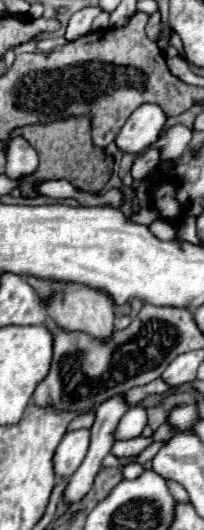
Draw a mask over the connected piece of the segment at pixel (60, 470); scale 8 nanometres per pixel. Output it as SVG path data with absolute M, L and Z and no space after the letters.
M78 429L78 431L68 431L58 449L54 451L54 473L58 479L68 479L82 463L82 459L86 457L90 445L90 431L88 429Z

